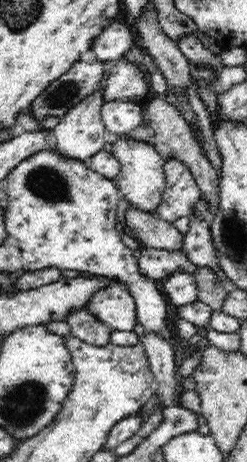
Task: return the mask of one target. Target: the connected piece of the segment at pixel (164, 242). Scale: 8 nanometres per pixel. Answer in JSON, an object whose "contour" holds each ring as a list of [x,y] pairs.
{"contour":[[[129,206],[125,213],[125,230],[131,232],[140,244],[157,250],[182,250],[182,234],[170,222],[155,214]]]}

